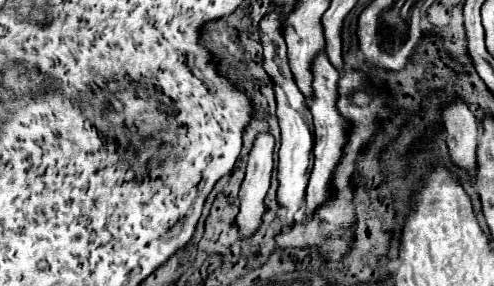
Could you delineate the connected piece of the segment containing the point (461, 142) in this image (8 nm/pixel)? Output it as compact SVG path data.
M456 101L444 111L444 125L446 125L446 145L450 149L450 159L456 167L470 173L472 183L476 181L478 169L478 127L472 111Z

